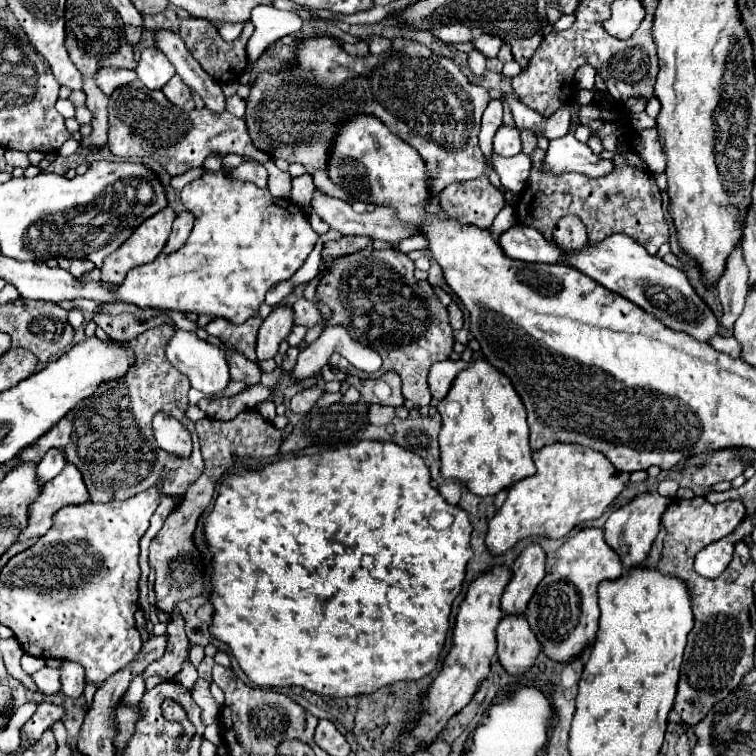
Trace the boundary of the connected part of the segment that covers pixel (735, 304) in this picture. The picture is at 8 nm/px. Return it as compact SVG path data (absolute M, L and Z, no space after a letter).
M736 245L728 255L724 275L718 281L718 293L724 307L720 325L724 329L732 329L748 295L748 265L744 261L742 245Z

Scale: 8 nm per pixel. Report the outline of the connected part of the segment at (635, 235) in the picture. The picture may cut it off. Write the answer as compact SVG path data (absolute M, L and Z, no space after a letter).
M536 147L530 155L532 169L526 187L516 201L518 223L538 229L550 241L556 223L566 215L576 215L586 225L588 243L596 245L612 233L624 233L644 245L652 255L656 255L662 243L670 241L670 231L662 213L660 189L652 173L628 165L624 159L616 159L616 171L604 179L588 179L580 173L554 175L544 169L544 153L546 151Z

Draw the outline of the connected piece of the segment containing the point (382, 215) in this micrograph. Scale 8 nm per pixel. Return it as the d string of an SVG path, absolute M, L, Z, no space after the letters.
M314 189L310 205L312 205L314 213L318 213L320 219L330 225L330 229L334 229L334 231L338 231L342 235L368 235L370 239L382 239L382 241L388 241L388 243L398 243L404 237L416 235L416 229L412 225L400 223L396 219L396 213L392 209L386 209L386 207L376 207L376 211L372 211L372 213L358 215L358 213L352 211L352 205L348 201L336 199L336 197L320 191L320 189Z

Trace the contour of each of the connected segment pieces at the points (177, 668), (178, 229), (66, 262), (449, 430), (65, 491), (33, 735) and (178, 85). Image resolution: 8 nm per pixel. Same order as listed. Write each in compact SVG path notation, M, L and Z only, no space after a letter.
M176 617L174 621L168 623L168 647L164 657L149 665L142 676L146 679L154 675L162 675L166 679L172 679L182 671L184 663L188 661L190 661L190 641L184 631L184 619Z
M182 211L176 219L174 219L174 227L172 227L172 235L164 247L164 253L172 253L176 251L176 247L180 247L184 243L184 239L190 235L194 225L194 215L190 211Z
M62 257L58 263L62 269L70 271L74 277L82 277L84 273L90 273L94 269L94 263L88 259L64 259Z
M476 359L468 365L468 369L460 371L448 391L448 395L440 401L438 411L442 415L440 429L440 473L446 479L456 479L464 483L474 495L496 495L504 487L514 485L526 475L534 475L536 467L532 461L532 449L528 441L528 423L526 409L510 379L492 367L486 359Z
M66 463L66 467L42 487L36 505L32 505L28 527L20 533L20 541L30 537L42 537L52 527L52 517L56 511L68 505L84 505L90 501L88 489L84 485L82 473L76 465Z
M40 703L36 713L26 721L22 727L22 733L28 735L24 739L38 739L40 733L44 733L56 719L62 719L66 715L64 705L54 705L54 703Z
M174 75L164 87L162 87L164 95L168 97L168 101L172 101L176 107L184 109L184 111L192 111L194 109L194 99L192 99L192 91L190 87L178 77Z

